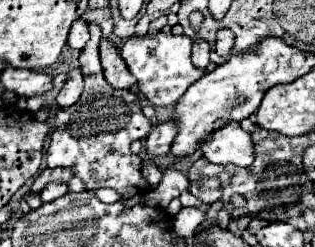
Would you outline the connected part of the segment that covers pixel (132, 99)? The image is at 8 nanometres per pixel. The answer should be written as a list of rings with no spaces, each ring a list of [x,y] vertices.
[[[93,22],[89,24],[91,38],[81,50],[79,64],[85,78],[85,90],[81,100],[71,108],[59,108],[49,120],[51,136],[47,148],[47,166],[69,166],[75,168],[77,176],[85,182],[87,190],[113,188],[125,200],[135,192],[147,192],[147,182],[141,176],[141,156],[131,152],[131,142],[145,138],[151,130],[149,118],[141,114],[141,102],[131,90],[115,90],[105,82],[101,62],[99,62],[99,40],[101,28]]]

